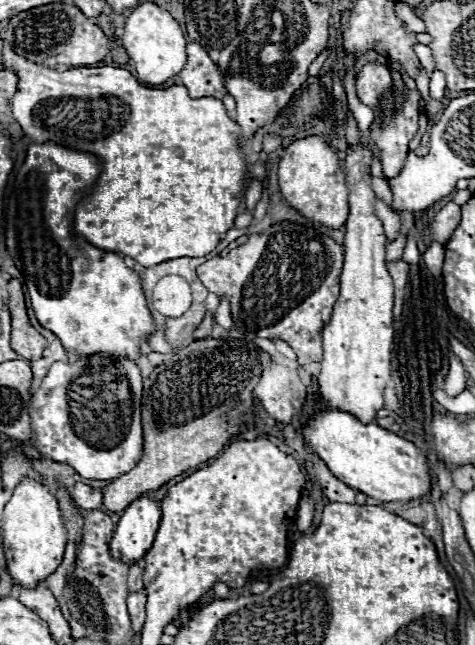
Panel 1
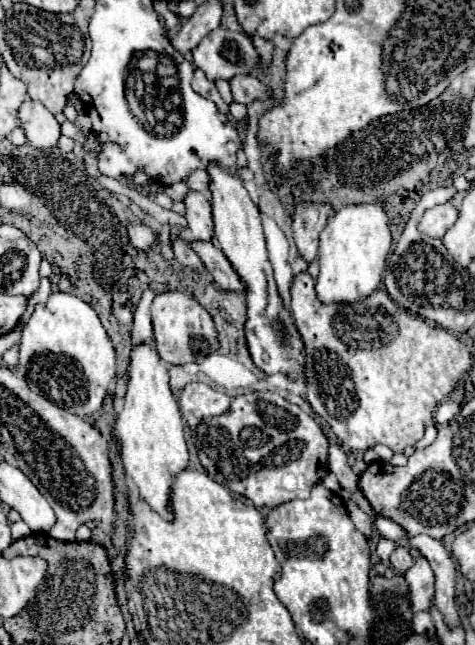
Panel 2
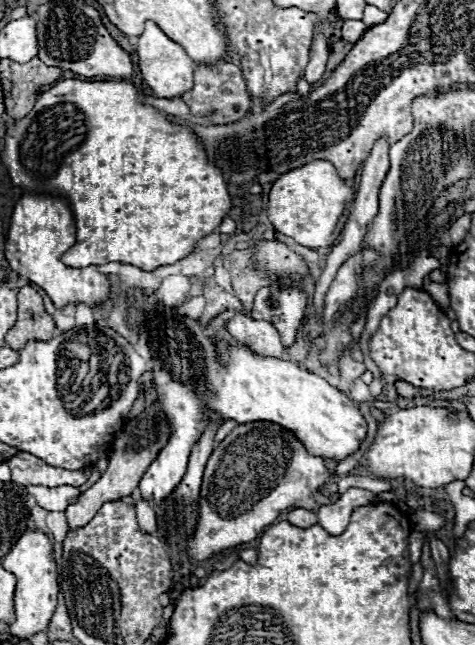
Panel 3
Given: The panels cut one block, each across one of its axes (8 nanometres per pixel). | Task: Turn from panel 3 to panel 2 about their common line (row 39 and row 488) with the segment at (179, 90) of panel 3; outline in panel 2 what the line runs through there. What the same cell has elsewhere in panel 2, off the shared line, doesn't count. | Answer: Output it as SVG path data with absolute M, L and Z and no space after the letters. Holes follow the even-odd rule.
M152 342L132 346L124 408L116 420L116 436L122 444L120 454L124 470L138 486L140 496L152 506L154 512L158 512L164 518L170 518L168 494L172 478L188 466L184 424L168 380L168 368L160 360Z

